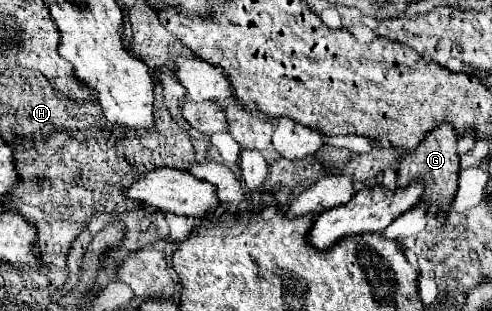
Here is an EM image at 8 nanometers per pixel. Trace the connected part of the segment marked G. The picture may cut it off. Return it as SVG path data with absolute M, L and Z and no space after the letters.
M441 123L431 133L427 133L427 137L419 143L417 149L405 151L401 155L399 169L397 169L397 187L405 187L411 181L421 179L425 183L425 191L429 195L437 195L437 199L421 199L421 201L427 203L427 207L433 209L433 211L449 209L451 201L453 201L453 195L455 195L455 189L457 189L457 175L459 175L457 139L459 137L457 137L451 123Z

